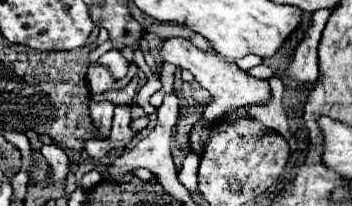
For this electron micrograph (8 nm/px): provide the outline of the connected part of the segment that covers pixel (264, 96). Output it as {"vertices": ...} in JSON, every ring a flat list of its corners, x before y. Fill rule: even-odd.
{"vertices":[[166,38,162,42,158,54,164,62,174,64,176,68,190,70,194,74,196,82,200,82,200,86,212,94,214,100,206,106,206,110,202,114,210,122,220,120,224,116,224,112,228,112,230,108,238,108,238,106,246,106,246,104,260,104,260,102,270,100,268,80,258,80,258,78,248,76,234,62,226,62,222,56,212,54,212,52,202,52,186,38]]}

